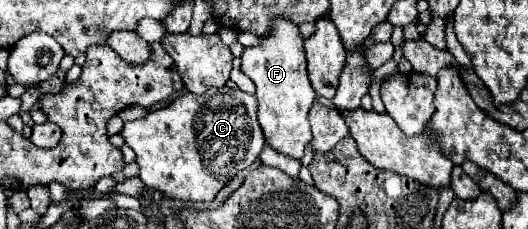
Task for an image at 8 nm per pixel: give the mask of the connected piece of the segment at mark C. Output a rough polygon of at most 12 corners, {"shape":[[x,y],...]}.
{"shape":[[182,94],[120,136],[140,180],[212,202],[262,152],[256,96]]}

